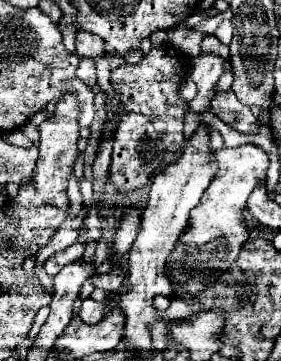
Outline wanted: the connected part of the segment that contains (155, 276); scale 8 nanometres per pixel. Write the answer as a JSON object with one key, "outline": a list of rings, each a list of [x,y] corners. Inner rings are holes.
{"outline":[[[199,130],[187,140],[185,152],[153,178],[149,204],[143,210],[141,228],[129,252],[129,266],[127,266],[129,292],[119,296],[117,300],[117,306],[125,312],[125,338],[123,338],[125,342],[151,344],[151,322],[159,314],[153,308],[151,300],[157,294],[167,294],[167,278],[163,276],[163,266],[169,254],[173,252],[179,234],[187,226],[189,210],[199,204],[215,172],[217,172],[217,164],[213,160],[213,154],[209,152],[209,134],[205,130]]]}

